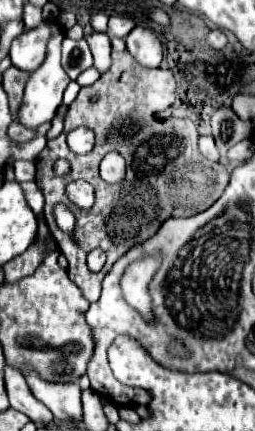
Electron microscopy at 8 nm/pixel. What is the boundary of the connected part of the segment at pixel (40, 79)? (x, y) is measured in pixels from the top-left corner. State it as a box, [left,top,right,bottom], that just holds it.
[18,23,70,129]

